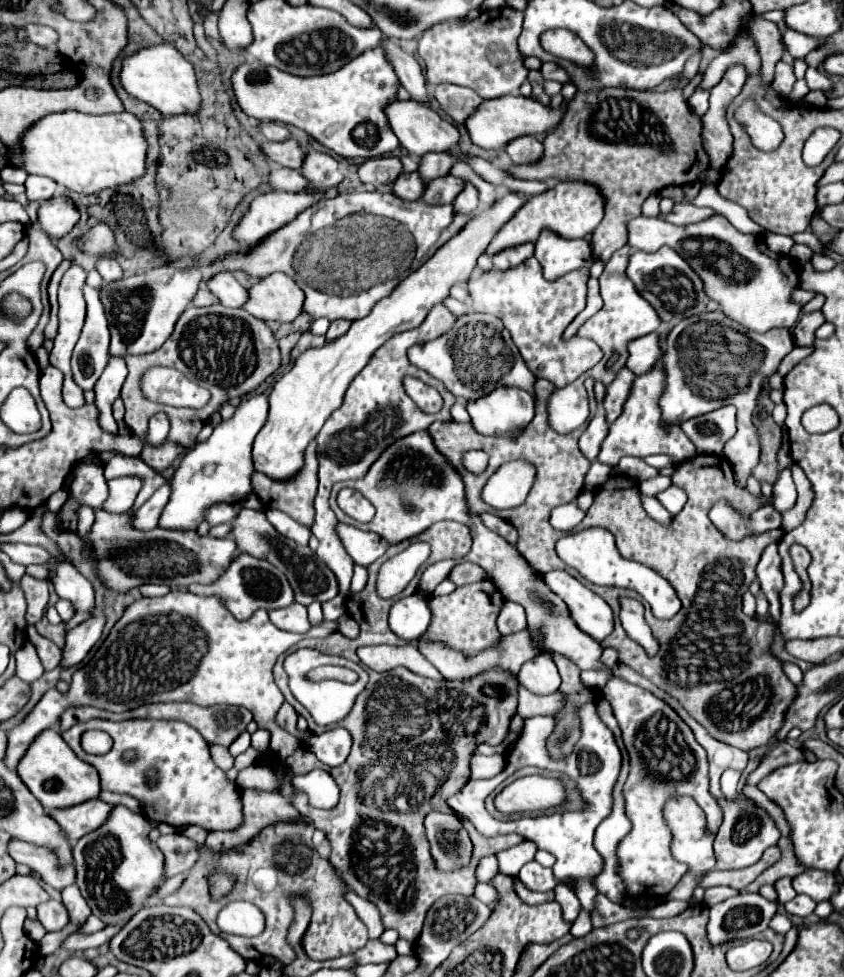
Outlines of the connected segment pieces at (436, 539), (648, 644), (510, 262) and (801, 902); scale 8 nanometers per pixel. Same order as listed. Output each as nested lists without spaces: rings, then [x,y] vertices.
[[[440,521],[418,535],[418,541],[428,541],[431,553],[424,565],[442,559],[463,558],[472,546],[470,529],[455,521]]]
[[[620,598],[621,610],[620,621],[626,633],[636,643],[640,643],[650,656],[654,656],[659,651],[659,644],[652,639],[652,633],[644,621],[644,609],[638,601],[631,598]]]
[[[522,243],[522,245],[502,249],[500,253],[496,253],[492,257],[492,261],[494,261],[496,269],[510,269],[510,267],[516,267],[518,263],[526,261],[528,257],[532,257],[532,253],[534,253],[534,243]]]
[[[796,895],[792,901],[788,901],[788,903],[784,905],[784,909],[786,909],[788,915],[808,917],[808,915],[812,915],[814,909],[816,909],[816,901],[812,901],[812,899],[806,897],[806,895]]]

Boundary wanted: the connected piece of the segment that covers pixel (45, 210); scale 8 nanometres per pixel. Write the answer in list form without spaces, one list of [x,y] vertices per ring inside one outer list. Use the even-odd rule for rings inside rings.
[[[54,195],[52,199],[44,201],[38,209],[38,225],[48,237],[56,241],[72,231],[78,217],[80,213],[76,205],[72,203],[70,197],[64,195]]]

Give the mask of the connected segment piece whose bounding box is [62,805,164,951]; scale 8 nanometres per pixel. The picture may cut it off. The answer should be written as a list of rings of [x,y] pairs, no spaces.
[[[114,805],[106,823],[96,831],[84,835],[74,845],[74,867],[76,867],[76,883],[80,887],[82,897],[88,901],[92,915],[108,923],[108,931],[100,933],[72,933],[62,941],[62,949],[68,951],[84,951],[88,947],[98,947],[106,943],[150,897],[154,887],[162,881],[164,857],[156,843],[148,839],[150,823],[142,817],[126,809],[124,805]]]

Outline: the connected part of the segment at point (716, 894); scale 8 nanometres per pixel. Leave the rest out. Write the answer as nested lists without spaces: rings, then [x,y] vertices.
[[[712,887],[712,889],[706,889],[706,899],[710,899],[710,905],[726,901],[726,899],[730,899],[734,895],[738,895],[738,891],[732,889],[732,887]]]

